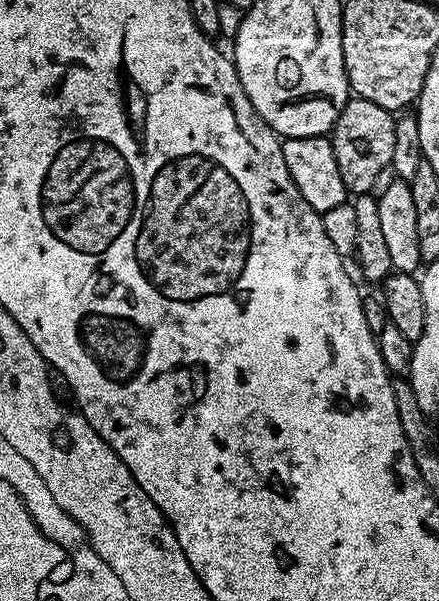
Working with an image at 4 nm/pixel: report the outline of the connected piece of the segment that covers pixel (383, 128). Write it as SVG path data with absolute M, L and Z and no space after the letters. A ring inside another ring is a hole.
M356 97L350 98L349 104L339 113L339 121L335 121L331 132L331 142L335 161L339 165L339 177L343 177L343 185L350 196L368 195L378 186L377 178L384 171L390 170L395 153L395 115L394 112L375 105L375 101L367 101Z

